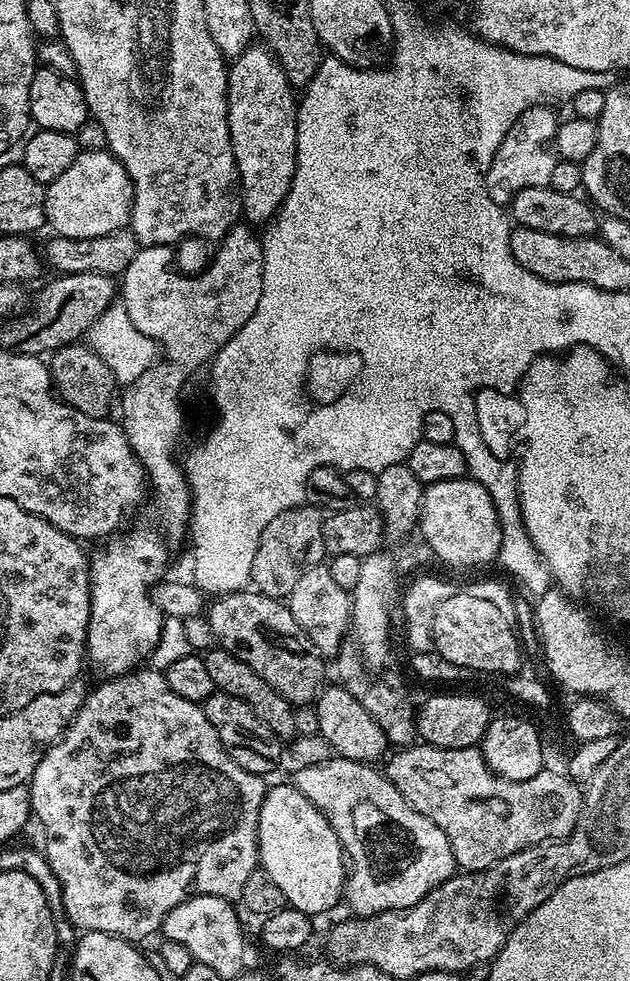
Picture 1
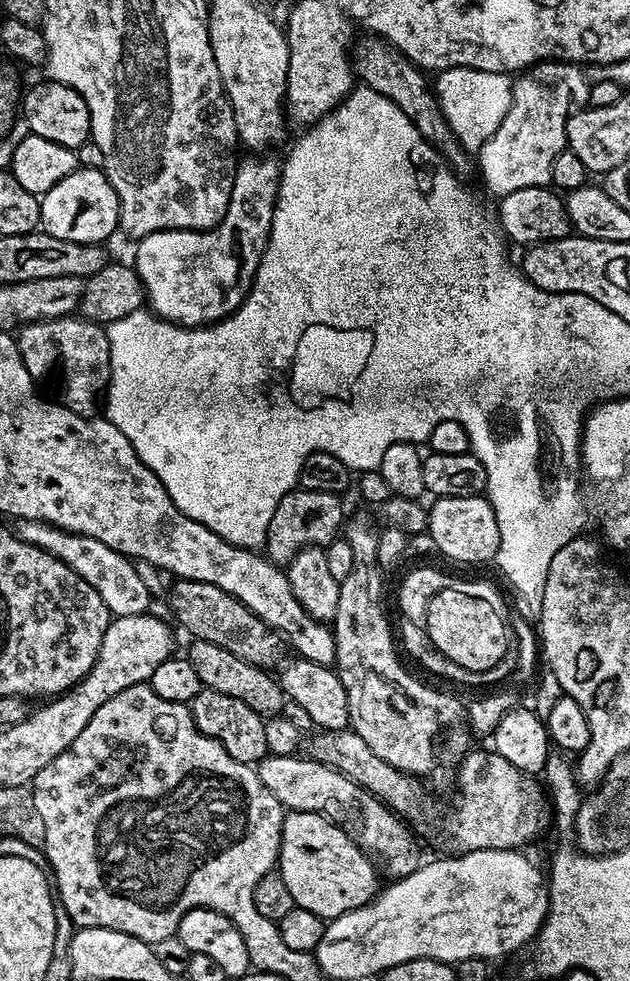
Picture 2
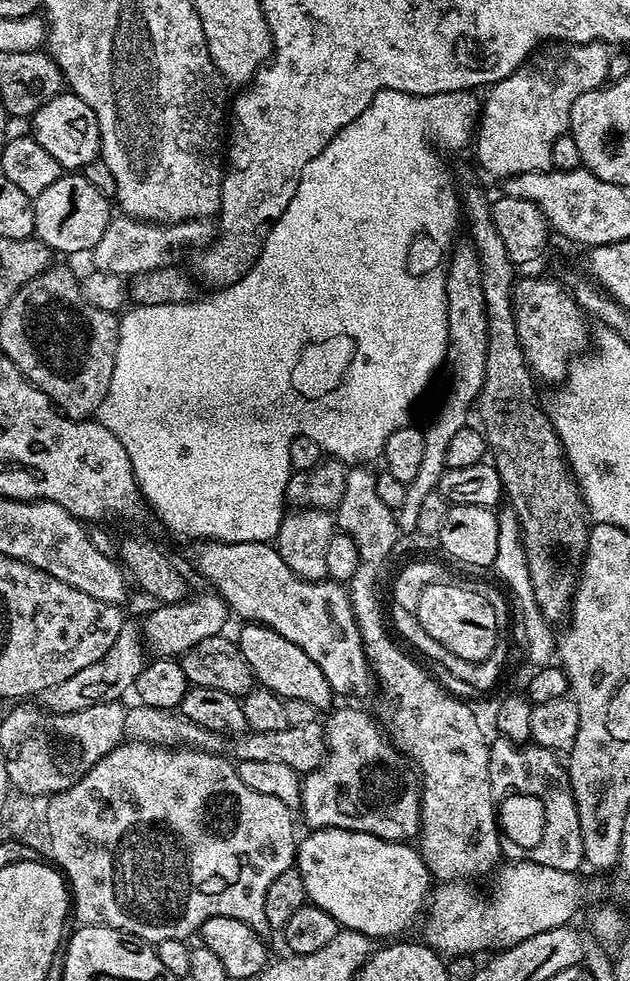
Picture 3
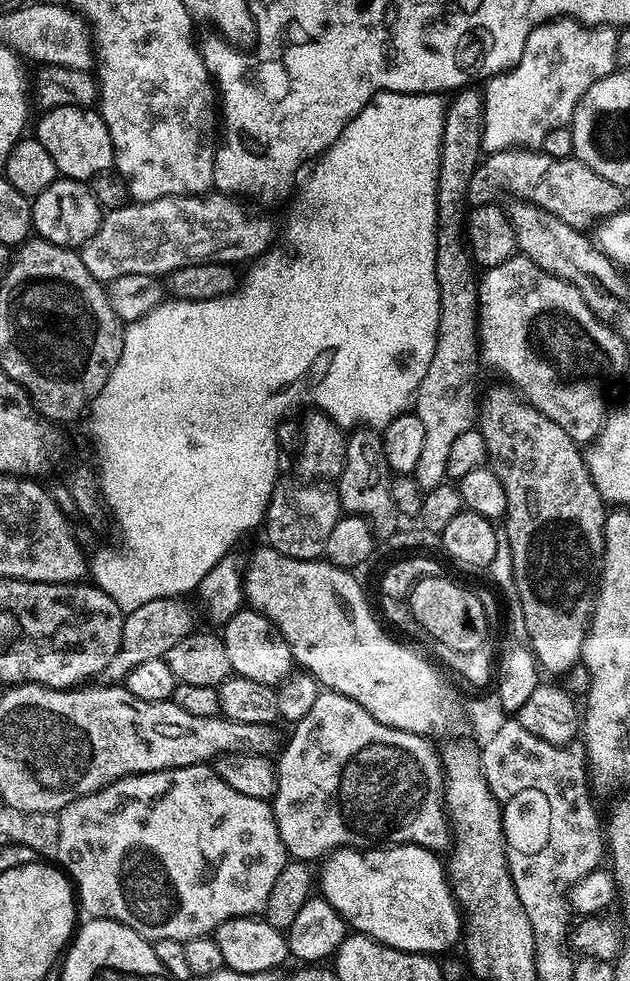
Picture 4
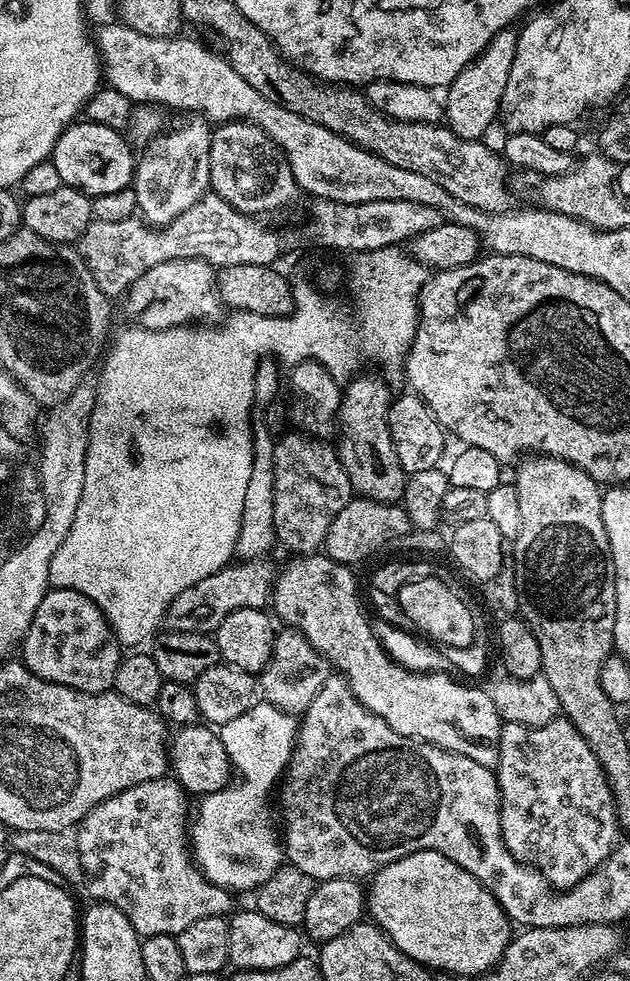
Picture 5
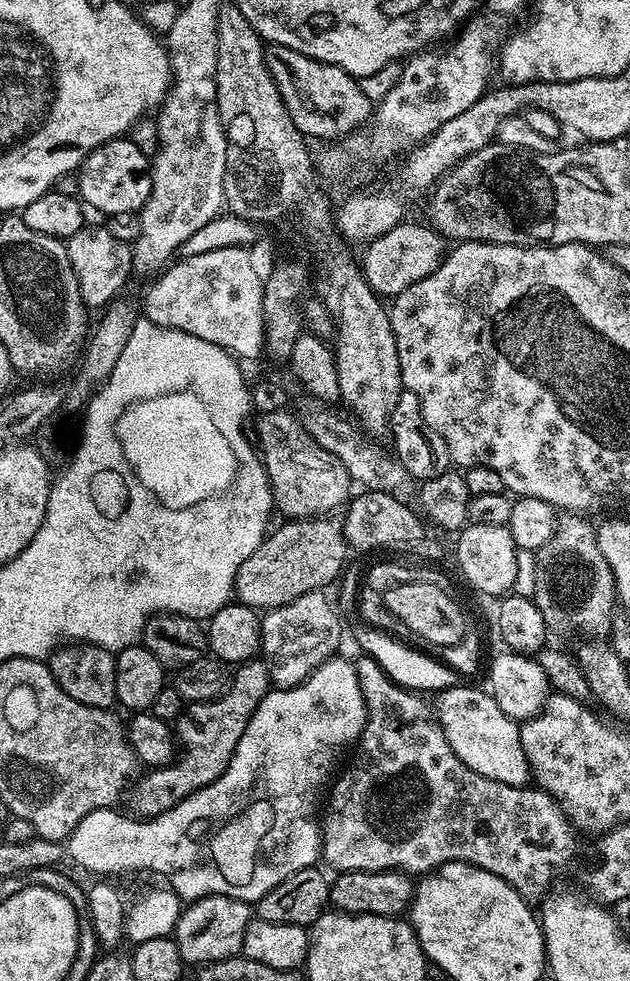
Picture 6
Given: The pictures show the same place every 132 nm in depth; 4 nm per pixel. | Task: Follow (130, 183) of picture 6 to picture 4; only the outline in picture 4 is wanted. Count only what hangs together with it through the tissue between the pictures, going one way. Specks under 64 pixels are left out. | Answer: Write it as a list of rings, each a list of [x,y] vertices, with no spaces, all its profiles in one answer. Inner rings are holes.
[[[66,105],[47,109],[43,115],[36,124],[34,139],[46,146],[46,154],[54,158],[54,166],[61,177],[88,182],[113,167],[112,139],[99,111]]]

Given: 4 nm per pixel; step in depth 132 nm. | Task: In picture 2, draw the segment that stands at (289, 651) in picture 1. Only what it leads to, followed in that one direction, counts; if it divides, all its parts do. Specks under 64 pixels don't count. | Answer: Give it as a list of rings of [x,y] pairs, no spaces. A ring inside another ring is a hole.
[[[175,579],[170,594],[172,610],[181,626],[195,640],[212,642],[237,654],[238,658],[263,668],[272,668],[282,656],[284,646],[280,634],[269,628],[257,615],[242,606],[232,595],[209,583],[192,579]]]

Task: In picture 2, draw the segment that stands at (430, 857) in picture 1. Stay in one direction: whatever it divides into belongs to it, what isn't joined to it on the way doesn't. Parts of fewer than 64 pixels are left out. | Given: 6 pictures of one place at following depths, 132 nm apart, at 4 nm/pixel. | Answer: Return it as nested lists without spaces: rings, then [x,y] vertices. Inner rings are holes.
[[[267,755],[255,765],[258,778],[274,798],[288,812],[319,812],[333,824],[344,829],[350,839],[378,865],[388,878],[401,878],[410,874],[422,863],[420,848],[412,837],[413,829],[382,800],[367,792],[346,774],[320,762],[299,755]]]

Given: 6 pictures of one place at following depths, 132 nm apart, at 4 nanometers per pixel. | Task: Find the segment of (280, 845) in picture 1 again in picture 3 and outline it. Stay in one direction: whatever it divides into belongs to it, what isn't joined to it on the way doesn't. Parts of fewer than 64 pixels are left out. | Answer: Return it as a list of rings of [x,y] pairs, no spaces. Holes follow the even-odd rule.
[[[318,828],[307,834],[309,836],[299,837],[294,867],[302,876],[302,886],[306,888],[308,900],[326,910],[326,914],[330,914],[330,918],[334,918],[341,929],[361,932],[373,938],[396,938],[399,932],[406,931],[416,919],[421,919],[430,896],[430,877],[419,851],[411,843],[383,840],[374,834],[341,828]]]

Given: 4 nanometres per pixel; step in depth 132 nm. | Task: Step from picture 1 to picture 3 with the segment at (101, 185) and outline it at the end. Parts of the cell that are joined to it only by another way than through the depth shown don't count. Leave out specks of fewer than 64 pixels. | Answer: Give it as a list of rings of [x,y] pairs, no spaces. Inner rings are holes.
[[[64,174],[54,182],[54,186],[46,186],[42,194],[34,197],[34,233],[35,239],[41,240],[45,246],[51,248],[53,253],[60,252],[84,252],[91,253],[92,248],[102,238],[106,226],[112,221],[114,208],[109,197],[101,194],[98,189],[90,184],[81,174]]]

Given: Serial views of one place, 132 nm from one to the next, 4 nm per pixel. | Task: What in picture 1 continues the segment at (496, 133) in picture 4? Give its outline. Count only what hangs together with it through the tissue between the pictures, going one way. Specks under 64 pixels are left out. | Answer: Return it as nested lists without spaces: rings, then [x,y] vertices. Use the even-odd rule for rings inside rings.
[[[548,106],[527,108],[516,119],[514,126],[510,126],[506,138],[502,138],[488,167],[488,173],[484,176],[484,184],[494,203],[508,206],[522,190],[548,187],[550,173],[554,171],[557,162],[552,147],[556,139],[558,116],[552,111]]]

